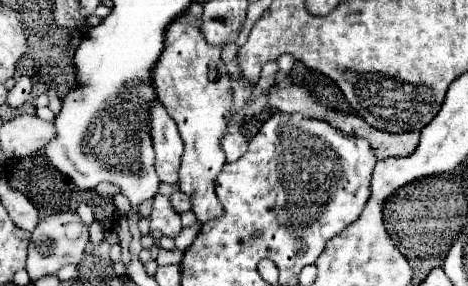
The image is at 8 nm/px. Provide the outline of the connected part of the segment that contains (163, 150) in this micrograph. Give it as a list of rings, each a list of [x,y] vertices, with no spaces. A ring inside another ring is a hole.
[[[155,97],[149,107],[149,133],[155,149],[155,169],[163,183],[177,183],[179,163],[183,157],[183,141],[175,121],[167,115],[161,101]]]

